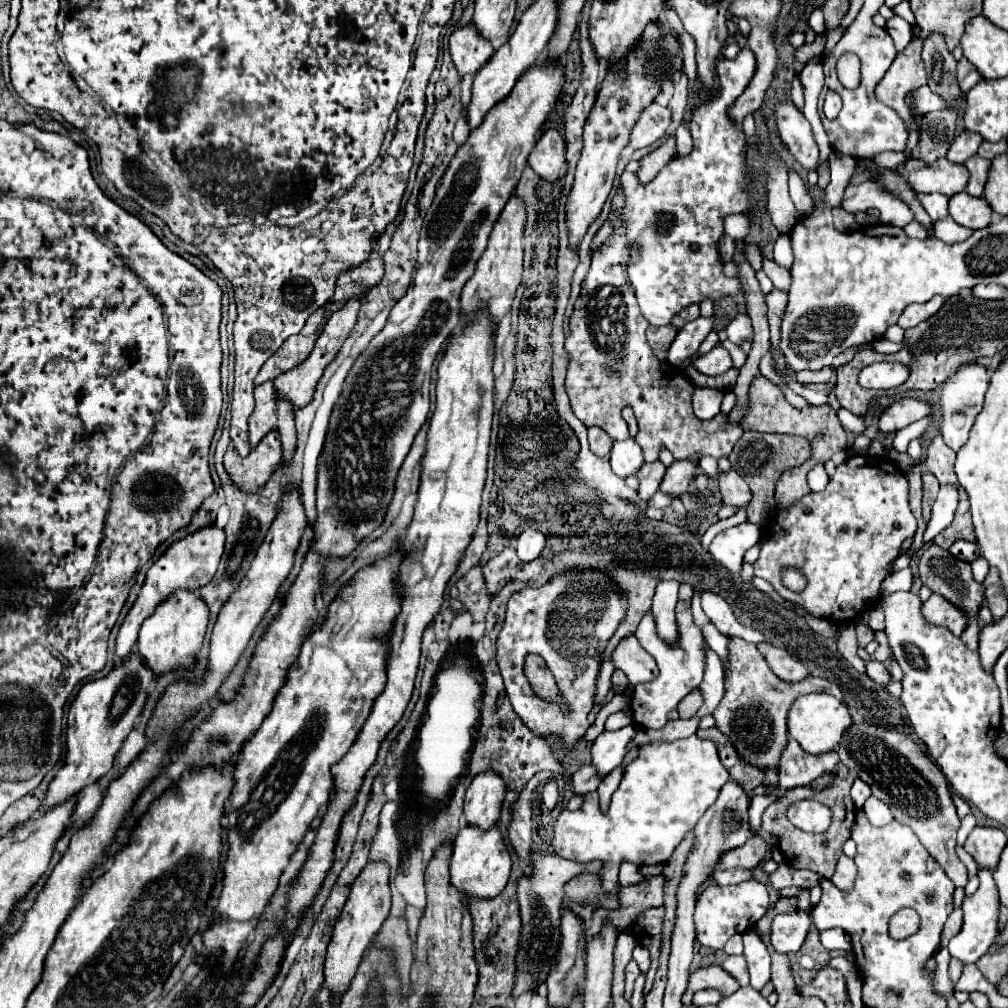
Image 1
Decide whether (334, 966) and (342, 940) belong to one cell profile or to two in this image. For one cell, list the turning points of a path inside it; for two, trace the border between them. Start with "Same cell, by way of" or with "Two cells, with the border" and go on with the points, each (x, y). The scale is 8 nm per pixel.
Same cell, by way of (339, 953)

